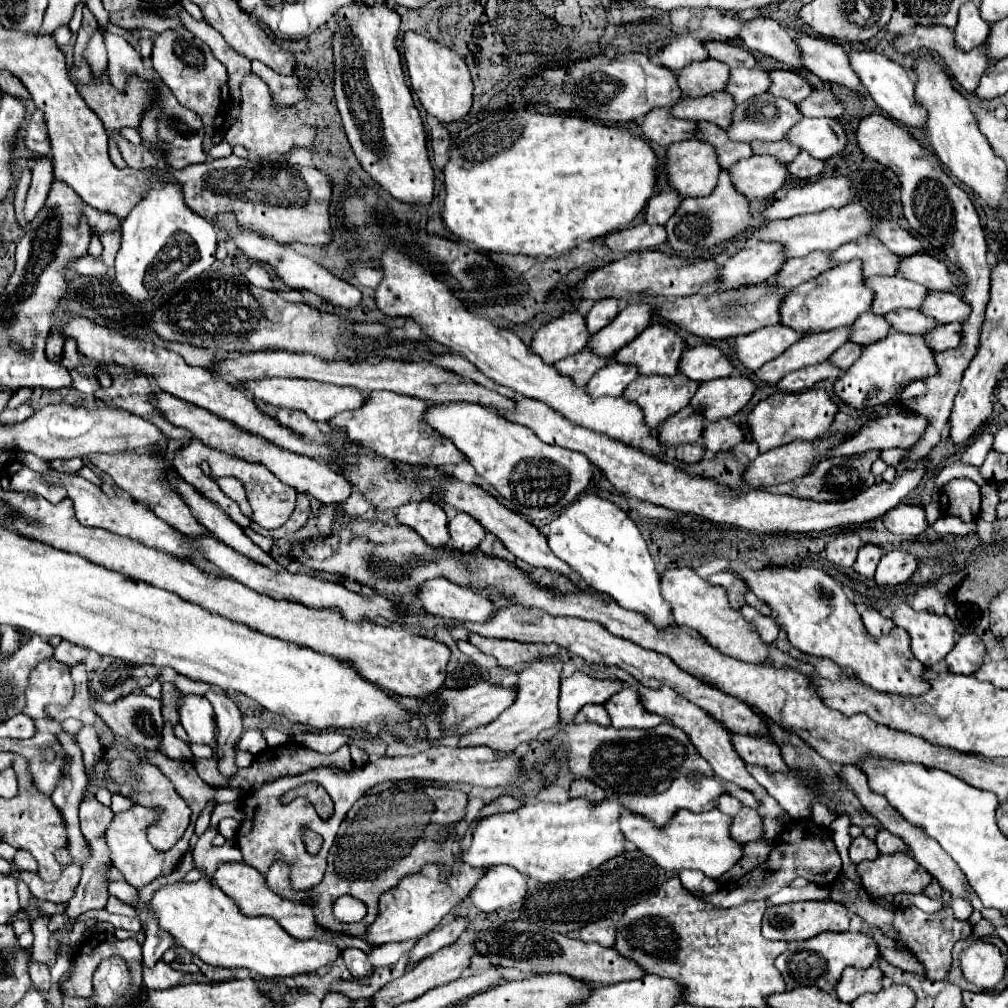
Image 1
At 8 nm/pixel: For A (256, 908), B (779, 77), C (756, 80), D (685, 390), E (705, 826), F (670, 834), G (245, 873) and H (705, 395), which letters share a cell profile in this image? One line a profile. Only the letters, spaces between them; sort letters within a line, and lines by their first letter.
A G
B
C
D
E F
H

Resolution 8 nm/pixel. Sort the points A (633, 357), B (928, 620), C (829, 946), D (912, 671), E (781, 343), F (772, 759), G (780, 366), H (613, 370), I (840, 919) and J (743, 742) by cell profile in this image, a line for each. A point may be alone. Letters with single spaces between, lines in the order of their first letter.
A
B
C
D
E
F J
G
H
I

